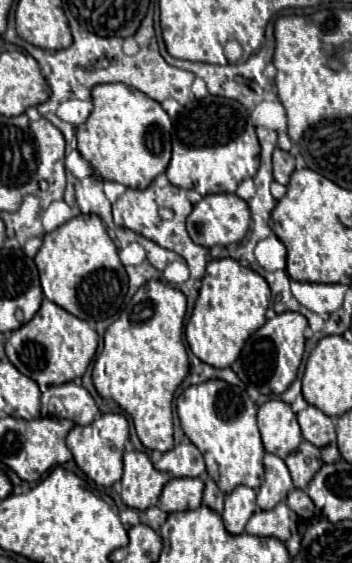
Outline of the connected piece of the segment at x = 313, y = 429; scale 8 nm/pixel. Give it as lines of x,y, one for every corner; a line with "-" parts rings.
308,405
304,411
298,413
298,423
302,429
302,437
316,447
326,447
336,443
336,429
334,421
322,413
318,407

